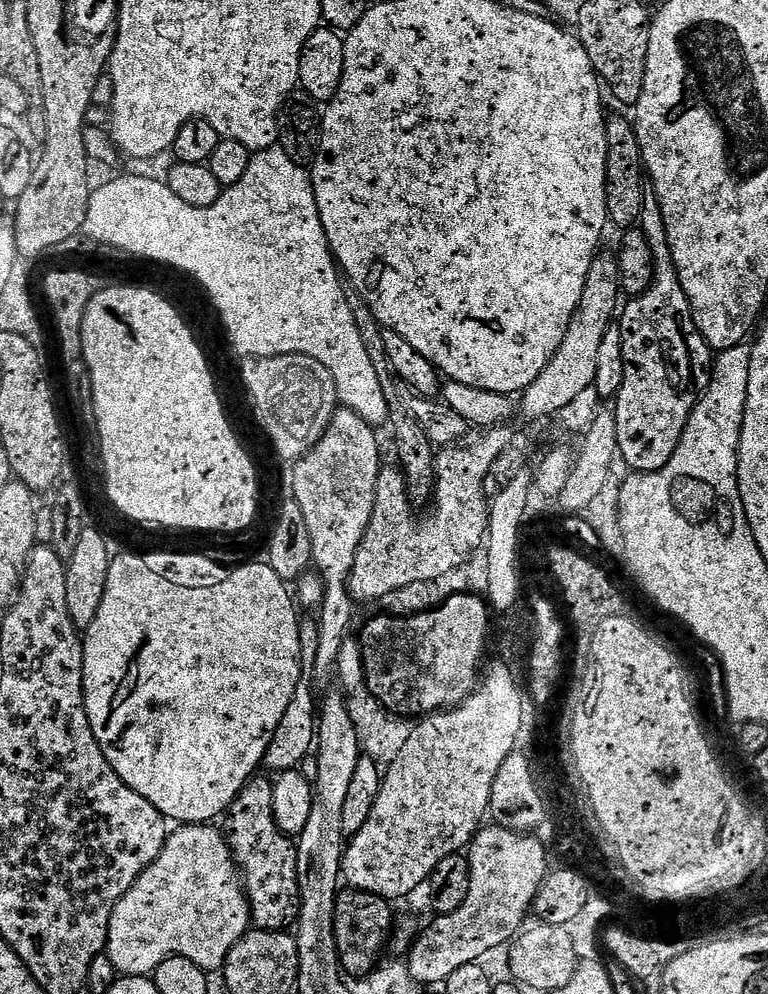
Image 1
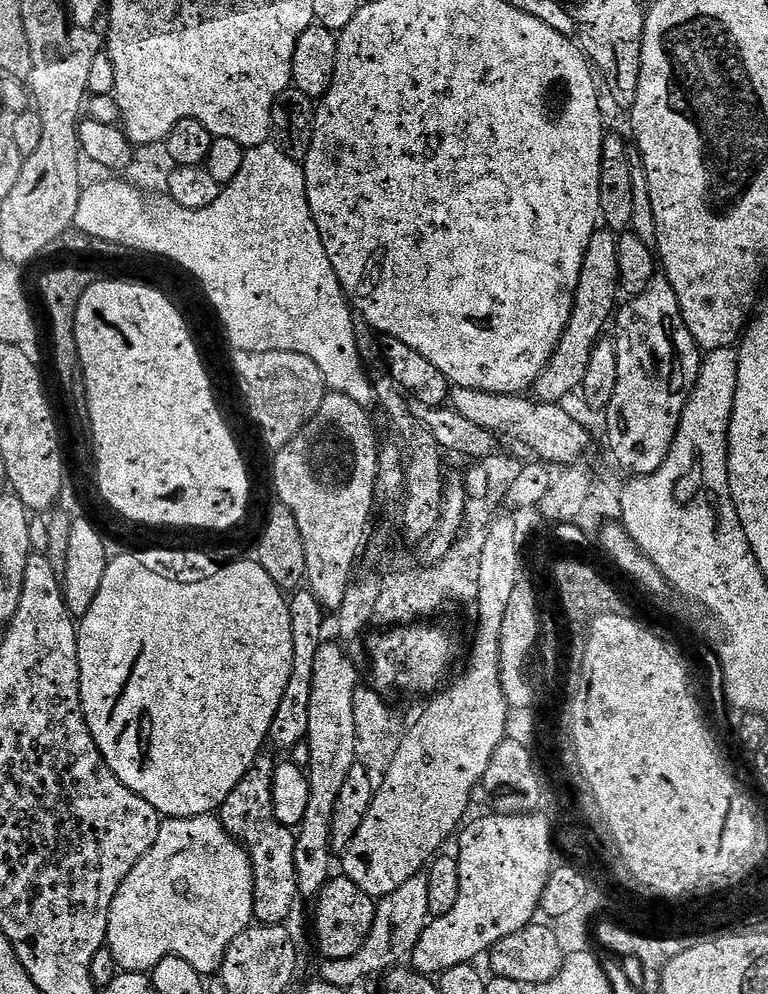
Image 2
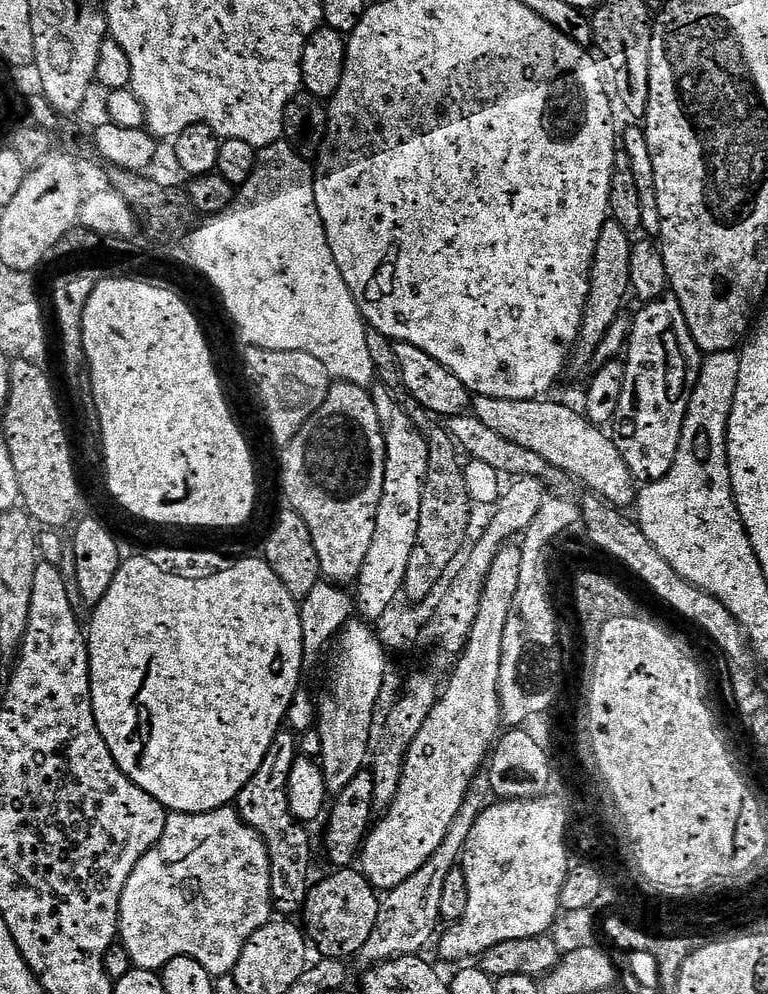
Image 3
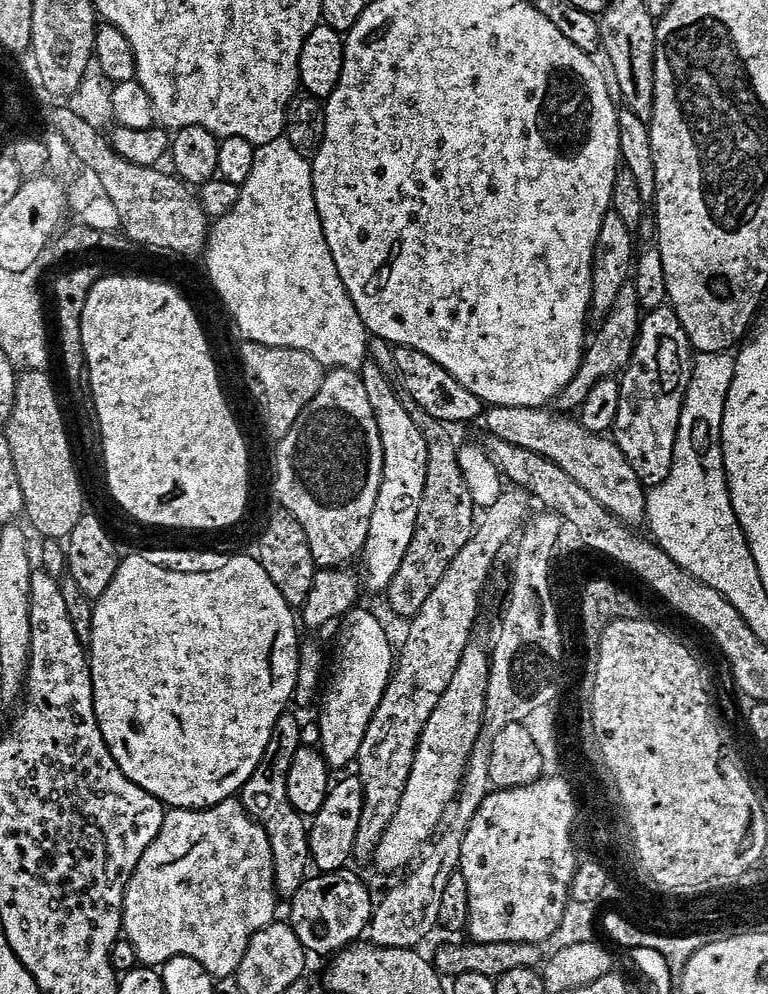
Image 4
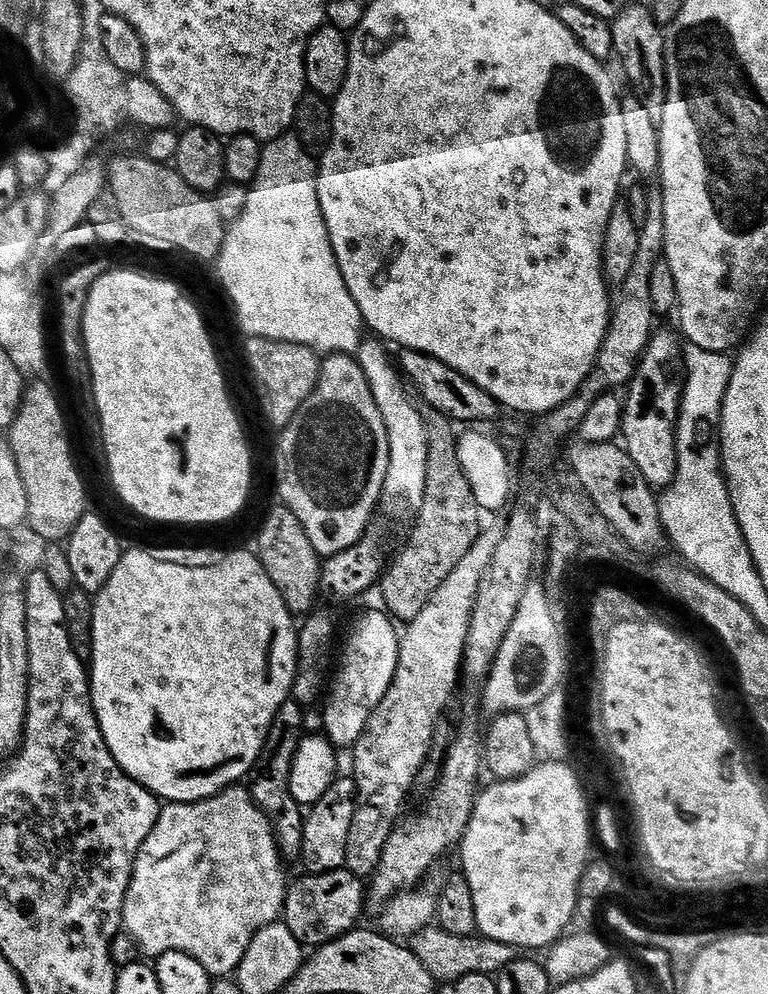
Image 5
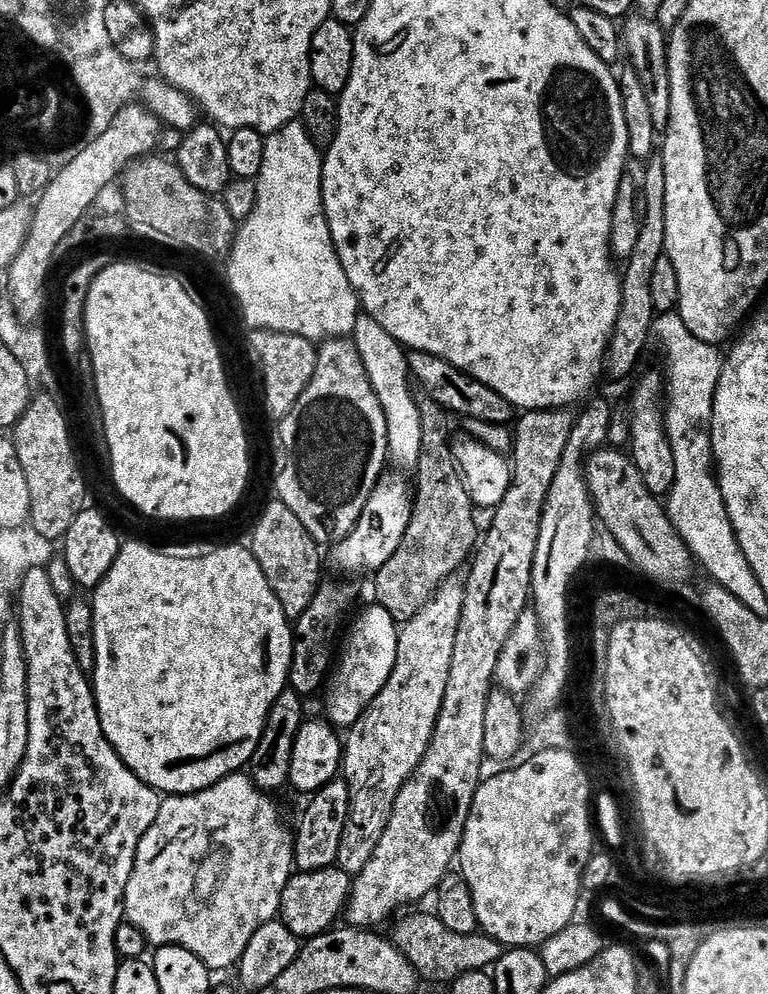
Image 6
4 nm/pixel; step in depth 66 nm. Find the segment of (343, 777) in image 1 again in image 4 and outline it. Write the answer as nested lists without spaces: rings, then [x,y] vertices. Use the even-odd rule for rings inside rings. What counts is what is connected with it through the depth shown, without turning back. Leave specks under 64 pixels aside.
[[[362,607],[350,609],[339,625],[340,653],[336,656],[336,673],[320,704],[319,747],[332,770],[344,768],[359,757],[362,738],[366,736],[394,671],[394,647],[386,636],[385,621]]]

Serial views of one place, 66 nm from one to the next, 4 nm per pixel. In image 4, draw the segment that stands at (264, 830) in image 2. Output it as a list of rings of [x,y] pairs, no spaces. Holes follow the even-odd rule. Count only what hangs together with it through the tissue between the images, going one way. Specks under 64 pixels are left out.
[[[291,714],[280,716],[278,722],[274,722],[274,734],[266,746],[266,754],[262,754],[262,762],[258,762],[254,774],[238,793],[238,799],[244,805],[245,812],[266,830],[272,851],[272,872],[276,876],[276,891],[284,898],[292,897],[304,884],[310,872],[309,825],[305,817],[301,816],[298,810],[294,810],[288,793],[290,762],[294,762],[294,754],[301,746],[299,722]]]

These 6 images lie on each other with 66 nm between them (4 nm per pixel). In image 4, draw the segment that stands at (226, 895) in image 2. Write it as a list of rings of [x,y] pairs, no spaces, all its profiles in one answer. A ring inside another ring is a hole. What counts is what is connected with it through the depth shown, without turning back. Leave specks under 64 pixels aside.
[[[233,798],[224,800],[212,808],[202,808],[193,810],[190,808],[174,808],[165,815],[164,819],[158,825],[156,837],[151,837],[147,850],[142,854],[138,866],[128,883],[128,889],[124,895],[124,927],[123,935],[128,936],[132,943],[132,948],[136,951],[136,956],[141,965],[144,966],[163,966],[170,958],[175,956],[185,956],[194,958],[202,967],[207,970],[212,977],[230,975],[235,976],[242,958],[246,954],[246,946],[252,941],[252,936],[258,930],[262,930],[267,924],[273,923],[276,916],[276,900],[278,893],[276,891],[276,876],[272,872],[272,851],[266,830],[261,824],[256,823],[251,816],[244,810],[244,805],[239,799]],[[256,900],[256,916],[248,916],[248,907]]]

